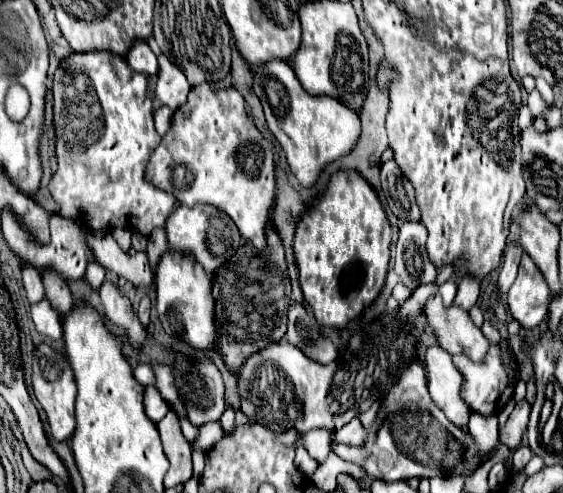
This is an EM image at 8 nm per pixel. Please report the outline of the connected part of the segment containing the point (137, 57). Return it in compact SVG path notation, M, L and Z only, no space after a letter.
M135 41L125 59L133 71L139 71L145 75L157 75L157 57L145 41Z

